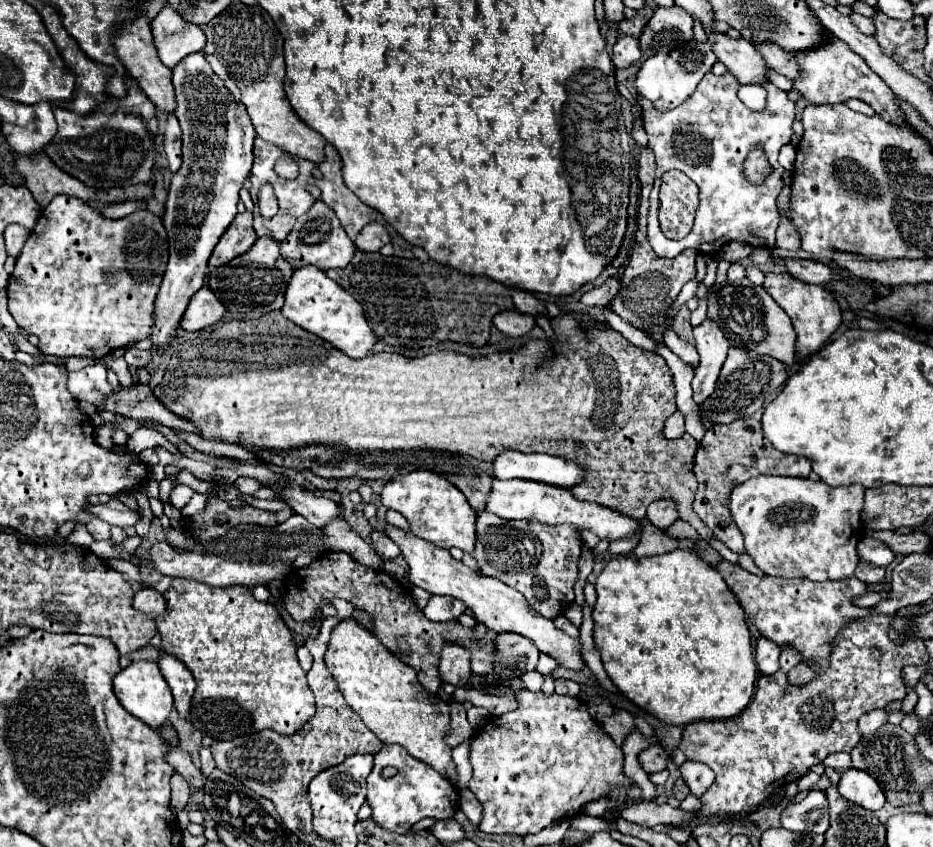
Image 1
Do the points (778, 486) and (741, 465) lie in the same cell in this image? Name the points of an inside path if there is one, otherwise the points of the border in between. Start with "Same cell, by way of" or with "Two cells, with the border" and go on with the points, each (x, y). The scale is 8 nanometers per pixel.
Two cells, with the border (745, 552), (744, 538), (738, 526), (735, 526), (727, 506), (727, 500), (734, 487), (757, 476), (808, 478)

